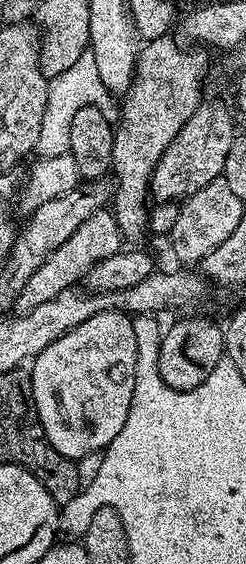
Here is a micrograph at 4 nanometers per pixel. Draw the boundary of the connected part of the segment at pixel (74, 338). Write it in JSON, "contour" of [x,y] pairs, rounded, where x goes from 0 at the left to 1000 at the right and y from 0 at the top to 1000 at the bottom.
{"contour":[[[512,551],[394,555],[394,562],[329,569],[329,576],[232,598],[232,605],[146,629],[122,645],[118,663],[159,745],[183,761],[183,775],[232,803],[321,817],[382,800],[415,801],[476,775],[476,768],[496,766],[492,754],[508,754],[508,739],[524,739],[541,711],[557,654],[557,598],[541,598],[533,569],[537,560]]]}

